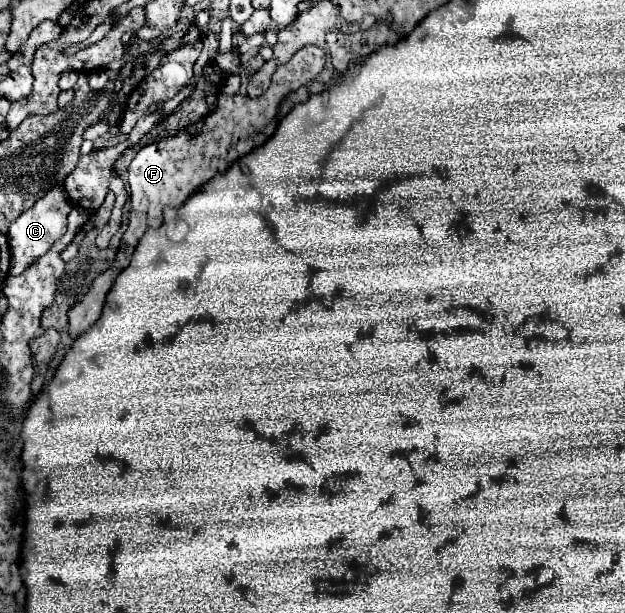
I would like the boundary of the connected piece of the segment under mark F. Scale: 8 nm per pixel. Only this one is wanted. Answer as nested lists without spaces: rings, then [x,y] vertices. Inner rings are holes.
[[[302,47],[292,55],[288,63],[278,67],[272,75],[272,83],[268,91],[260,97],[248,97],[248,95],[218,95],[218,107],[214,107],[212,113],[208,113],[204,119],[184,127],[176,135],[170,135],[166,139],[160,139],[156,143],[150,143],[148,147],[142,147],[136,157],[130,161],[128,167],[128,183],[130,183],[130,221],[128,229],[124,233],[126,239],[122,239],[122,245],[116,253],[114,265],[104,271],[94,283],[90,285],[90,291],[70,307],[68,311],[68,337],[74,341],[82,333],[86,333],[92,323],[100,317],[104,297],[114,285],[118,273],[122,273],[124,267],[128,267],[132,251],[146,229],[160,227],[162,223],[162,209],[166,205],[180,207],[198,187],[202,187],[206,181],[210,181],[216,173],[224,173],[230,163],[244,157],[252,149],[260,147],[264,143],[264,127],[266,135],[272,135],[272,131],[278,127],[278,107],[282,99],[290,93],[314,79],[326,61],[326,53],[320,47]]]

